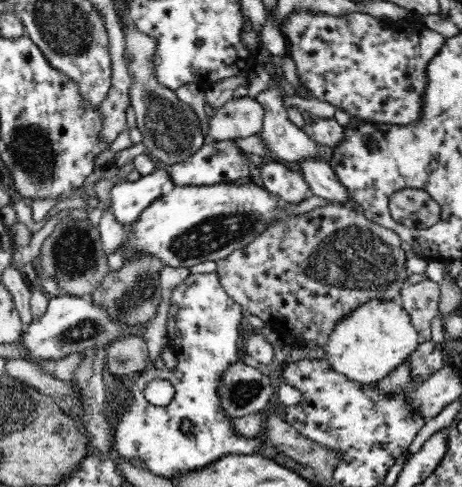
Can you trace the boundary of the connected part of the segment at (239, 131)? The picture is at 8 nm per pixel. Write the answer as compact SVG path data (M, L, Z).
M248 95L229 100L208 121L208 134L216 141L253 136L263 127L264 107Z

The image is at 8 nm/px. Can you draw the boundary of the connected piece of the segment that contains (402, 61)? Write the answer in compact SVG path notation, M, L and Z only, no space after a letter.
M298 10L298 12L292 12L286 16L284 20L285 30L284 37L286 37L286 48L287 55L294 60L297 68L297 75L302 88L306 88L310 98L315 97L318 100L324 100L324 102L330 102L336 106L345 110L350 118L356 117L370 123L390 123L394 125L407 125L415 123L421 117L421 96L425 91L427 85L427 66L430 60L438 54L440 48L444 46L446 38L438 32L434 32L430 28L426 27L423 22L415 19L412 26L398 26L398 24L390 24L390 26L382 26L382 22L378 22L378 17L361 13L361 12L350 12L342 16L330 16L323 12L309 12L309 10Z

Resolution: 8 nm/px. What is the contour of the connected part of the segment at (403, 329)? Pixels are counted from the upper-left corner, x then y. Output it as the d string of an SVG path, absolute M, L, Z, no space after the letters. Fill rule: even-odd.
M373 299L336 324L328 344L324 346L324 357L336 373L346 379L362 385L377 386L410 358L420 340L410 315L402 309L398 300Z

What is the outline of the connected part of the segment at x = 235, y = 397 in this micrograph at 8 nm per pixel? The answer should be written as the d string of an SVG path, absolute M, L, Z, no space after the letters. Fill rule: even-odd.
M239 361L230 364L223 377L223 386L217 389L220 407L228 417L238 418L262 410L274 396L270 376Z

